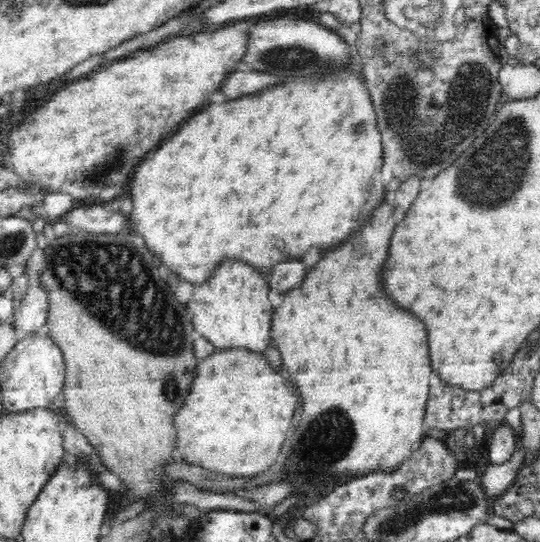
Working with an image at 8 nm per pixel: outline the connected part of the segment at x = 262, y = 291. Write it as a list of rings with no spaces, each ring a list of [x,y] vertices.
[[[299,258],[275,263],[268,273],[239,259],[223,260],[205,284],[195,286],[195,294],[189,300],[189,310],[195,314],[195,330],[209,338],[218,350],[245,347],[264,353],[272,340],[274,309],[269,292],[291,290],[303,282],[305,274],[307,266]]]

